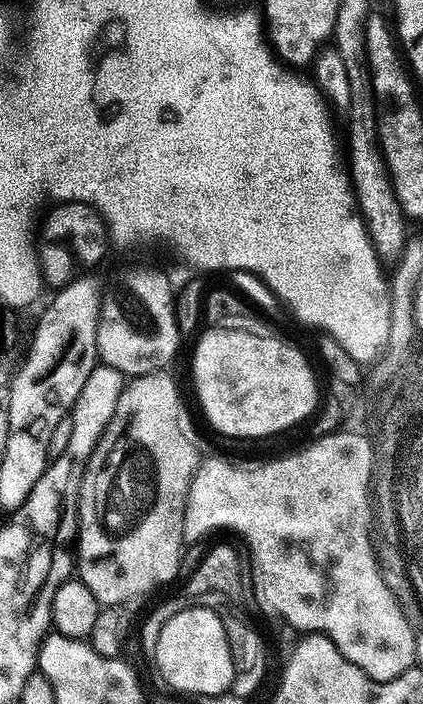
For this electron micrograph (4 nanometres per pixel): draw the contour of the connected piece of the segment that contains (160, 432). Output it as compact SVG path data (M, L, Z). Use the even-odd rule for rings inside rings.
M171 371L147 372L141 376L131 377L125 383L122 394L118 398L118 404L114 406L113 417L106 426L98 446L92 452L88 465L84 468L84 479L78 493L78 531L74 541L74 568L78 578L94 594L94 598L101 606L121 606L127 600L136 600L163 584L168 584L180 572L180 555L184 552L186 541L182 534L184 525L184 511L186 510L186 498L190 490L190 482L194 478L197 466L200 465L202 453L188 429L188 412L184 409L184 400L180 397L180 388L176 380L171 376Z

